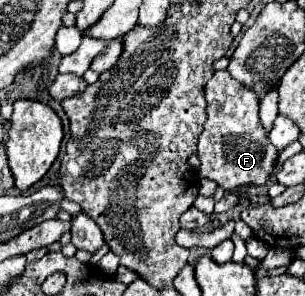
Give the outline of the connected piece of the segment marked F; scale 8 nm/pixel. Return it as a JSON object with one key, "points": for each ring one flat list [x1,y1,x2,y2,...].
{"points":[[226,70,214,72,204,88,204,94,208,102,208,120,204,124,204,132,198,138,198,178,214,180,222,188,264,184,274,170,278,152,260,126,256,94,230,78]]}

